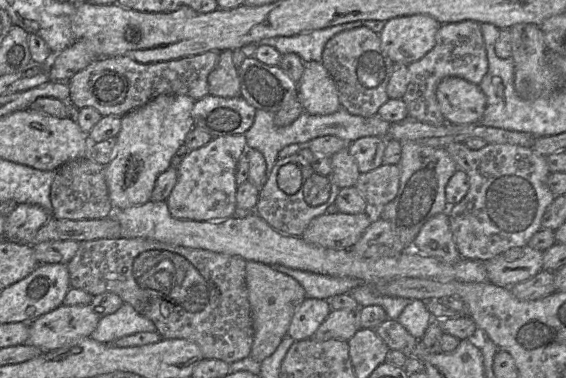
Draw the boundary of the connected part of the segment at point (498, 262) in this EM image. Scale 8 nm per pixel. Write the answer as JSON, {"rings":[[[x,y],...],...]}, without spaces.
{"rings":[[[528,245],[512,248],[484,262],[484,265],[489,283],[511,288],[543,270],[543,252]]]}

